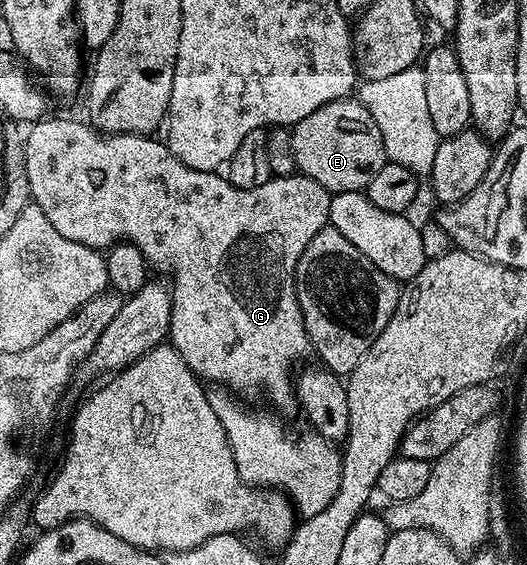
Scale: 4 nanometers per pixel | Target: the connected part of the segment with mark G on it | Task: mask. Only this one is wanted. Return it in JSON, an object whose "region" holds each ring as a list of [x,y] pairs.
{"region":[[[52,117],[41,119],[31,126],[32,129],[23,138],[24,166],[28,176],[28,191],[31,200],[42,209],[42,214],[50,219],[55,230],[67,239],[76,243],[85,244],[86,247],[99,251],[107,251],[113,245],[127,243],[138,247],[142,255],[148,260],[149,266],[160,273],[169,273],[172,276],[170,288],[172,291],[172,310],[170,311],[170,327],[168,337],[173,349],[182,355],[186,367],[200,378],[201,382],[209,383],[216,387],[227,387],[232,391],[238,389],[261,389],[274,404],[280,409],[288,409],[297,404],[294,388],[294,369],[292,364],[303,359],[310,353],[310,342],[304,321],[300,317],[300,308],[296,298],[296,268],[298,259],[302,259],[302,251],[306,251],[306,243],[318,235],[328,225],[330,203],[333,194],[328,192],[322,183],[303,175],[291,177],[273,177],[272,180],[262,183],[262,187],[239,189],[228,182],[227,176],[213,171],[194,171],[186,167],[171,153],[163,140],[143,133],[101,133],[91,124],[83,125],[80,121],[71,121],[68,117]]]}

